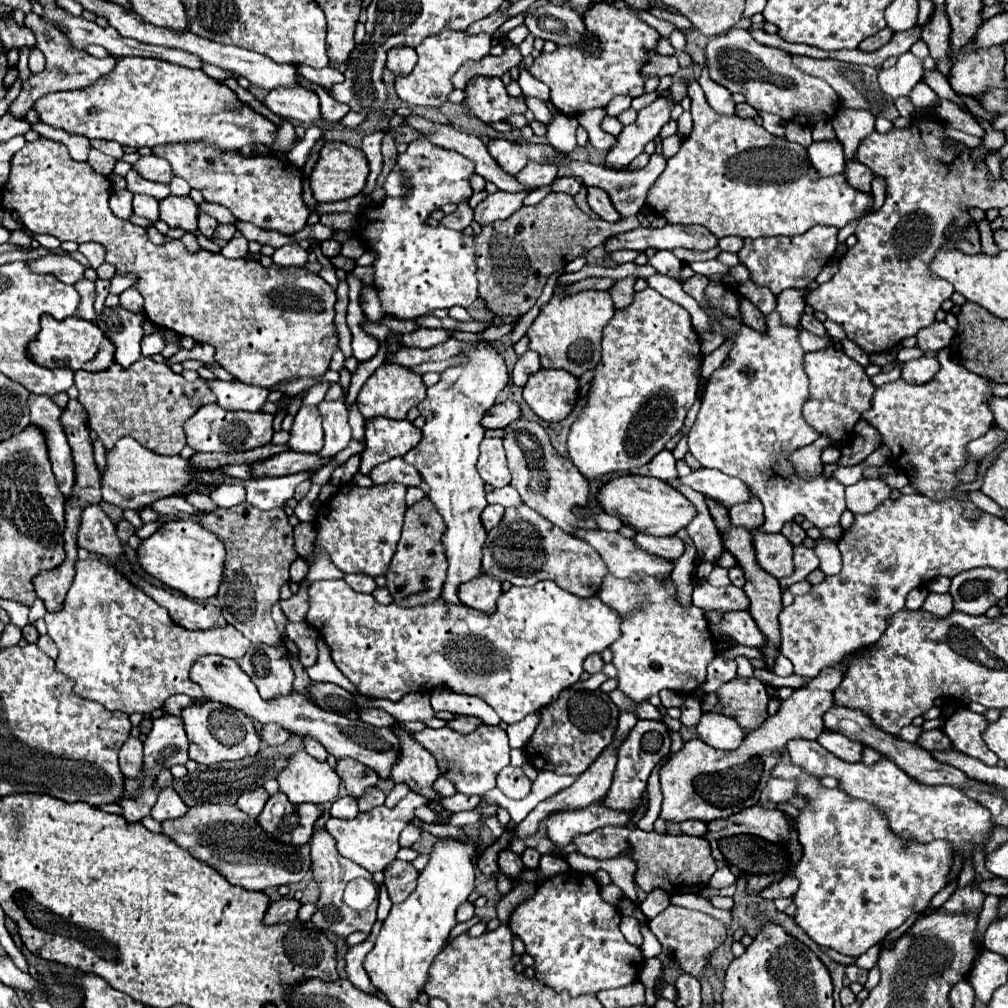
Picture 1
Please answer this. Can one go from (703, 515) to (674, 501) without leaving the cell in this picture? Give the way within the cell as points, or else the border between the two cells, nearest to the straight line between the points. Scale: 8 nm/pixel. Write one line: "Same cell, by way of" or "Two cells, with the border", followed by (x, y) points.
Two cells, with the border (668, 482), (677, 491), (680, 491), (696, 509), (695, 517), (693, 517), (693, 520), (686, 528)

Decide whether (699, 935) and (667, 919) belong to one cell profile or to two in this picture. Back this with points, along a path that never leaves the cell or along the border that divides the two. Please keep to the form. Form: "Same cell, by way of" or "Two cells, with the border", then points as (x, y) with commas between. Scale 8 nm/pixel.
Same cell, by way of (697, 932), (684, 919)

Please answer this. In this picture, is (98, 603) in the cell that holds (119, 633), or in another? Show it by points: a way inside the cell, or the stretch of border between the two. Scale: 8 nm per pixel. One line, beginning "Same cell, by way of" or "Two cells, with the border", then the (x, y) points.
Same cell, by way of (107, 634)

